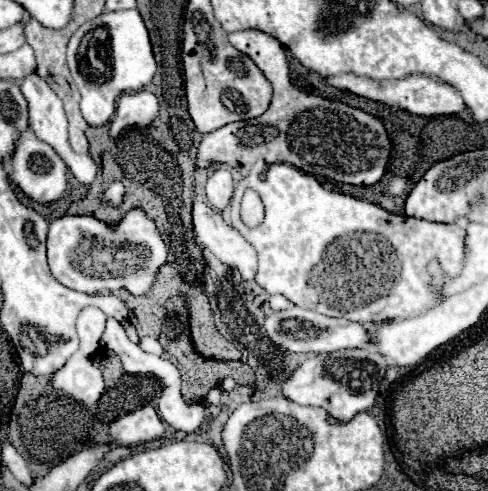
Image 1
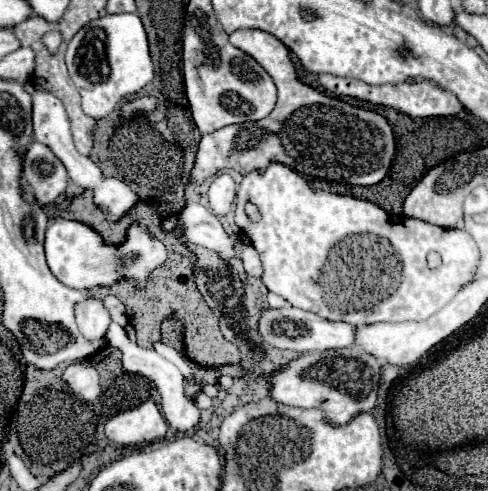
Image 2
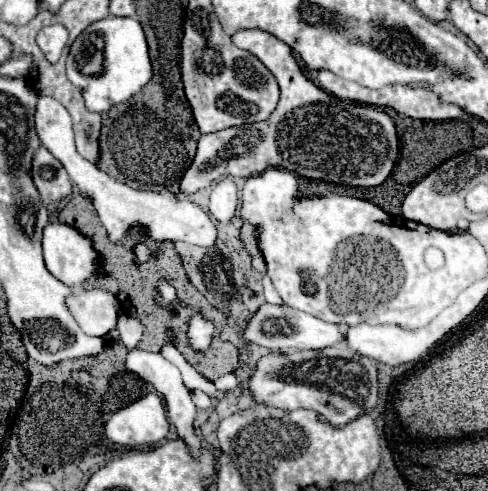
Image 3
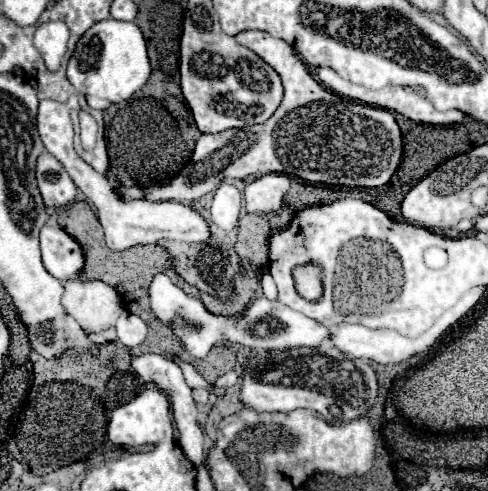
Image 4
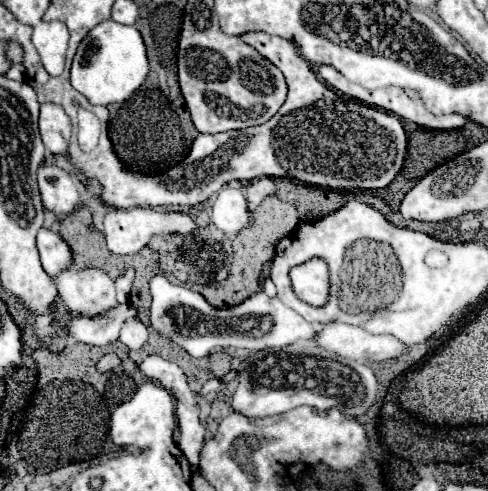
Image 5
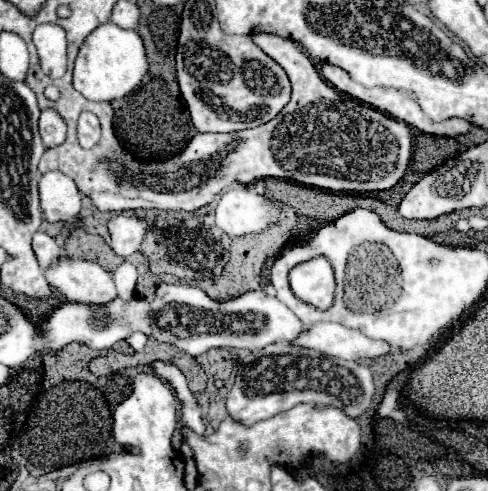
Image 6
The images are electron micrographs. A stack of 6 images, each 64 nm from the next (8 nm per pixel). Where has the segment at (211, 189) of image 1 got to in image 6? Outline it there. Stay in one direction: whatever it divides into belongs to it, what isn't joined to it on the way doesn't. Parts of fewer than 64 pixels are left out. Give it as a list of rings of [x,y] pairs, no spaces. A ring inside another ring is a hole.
[[[240,190],[226,192],[216,206],[216,224],[228,236],[260,234],[270,224],[284,218],[284,210],[270,204],[264,194],[244,194]]]

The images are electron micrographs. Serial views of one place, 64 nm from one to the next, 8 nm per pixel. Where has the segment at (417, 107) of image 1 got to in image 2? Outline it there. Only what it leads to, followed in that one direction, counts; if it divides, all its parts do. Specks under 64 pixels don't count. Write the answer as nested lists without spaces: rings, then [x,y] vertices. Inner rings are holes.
[[[320,74],[320,84],[326,84],[330,92],[336,96],[352,96],[366,100],[368,104],[380,104],[380,106],[390,106],[398,112],[404,112],[408,116],[418,116],[418,118],[434,118],[434,116],[456,116],[464,110],[464,106],[458,102],[458,98],[446,90],[440,90],[432,82],[414,82],[414,84],[384,84],[384,86],[370,86],[360,80],[352,78],[338,78],[332,74]]]

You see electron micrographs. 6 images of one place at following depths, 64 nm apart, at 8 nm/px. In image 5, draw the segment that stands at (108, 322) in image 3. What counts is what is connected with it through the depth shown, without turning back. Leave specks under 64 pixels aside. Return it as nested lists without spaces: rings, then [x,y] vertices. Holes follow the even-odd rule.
[[[88,266],[82,270],[64,270],[54,276],[54,282],[60,298],[74,314],[96,316],[118,304],[114,280],[100,268]]]

